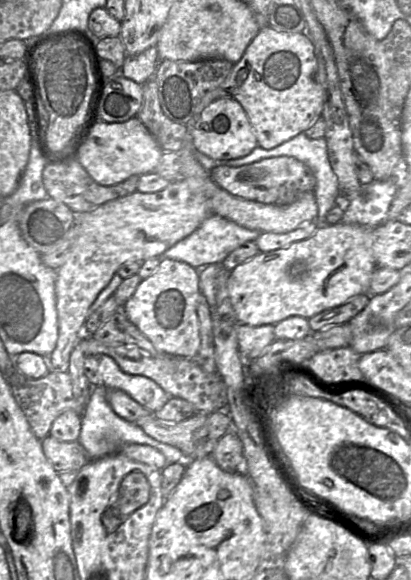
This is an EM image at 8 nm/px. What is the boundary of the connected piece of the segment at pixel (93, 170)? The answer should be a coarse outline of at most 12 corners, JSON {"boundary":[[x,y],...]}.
{"boundary":[[95,120],[73,151],[99,185],[153,172],[144,124]]}

